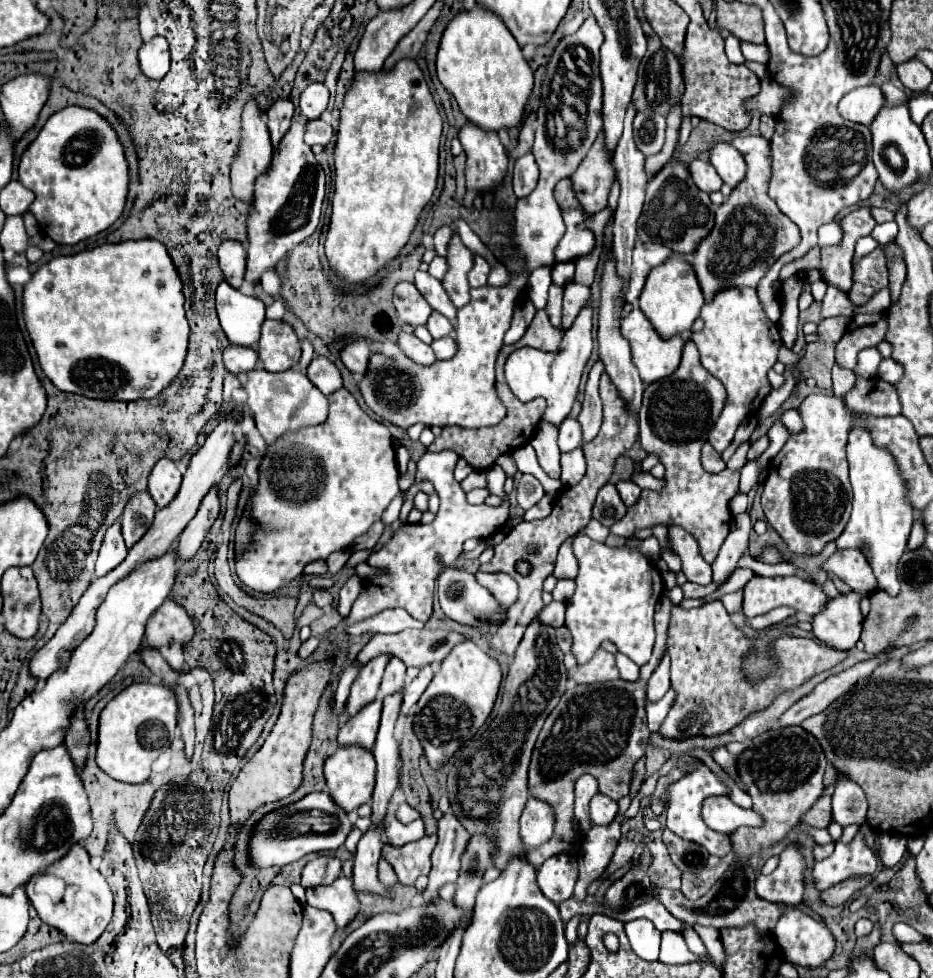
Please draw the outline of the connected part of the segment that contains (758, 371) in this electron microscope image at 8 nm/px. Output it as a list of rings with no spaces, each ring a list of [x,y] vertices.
[[[729,288],[719,292],[711,304],[701,308],[701,318],[705,328],[697,334],[691,334],[691,340],[699,348],[703,368],[721,380],[727,390],[725,408],[707,438],[717,452],[723,452],[733,440],[737,426],[751,414],[751,410],[757,414],[761,402],[771,392],[767,370],[771,370],[777,362],[777,352],[783,342],[779,328],[765,316],[755,288]]]

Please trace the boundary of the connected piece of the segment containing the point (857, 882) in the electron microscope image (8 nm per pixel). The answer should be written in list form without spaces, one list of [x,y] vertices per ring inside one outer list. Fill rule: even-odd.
[[[861,876],[861,878],[847,878],[827,890],[823,890],[821,900],[829,906],[841,906],[845,904],[849,898],[853,898],[853,894],[857,894],[859,890],[863,890],[869,882],[873,880],[873,876]]]

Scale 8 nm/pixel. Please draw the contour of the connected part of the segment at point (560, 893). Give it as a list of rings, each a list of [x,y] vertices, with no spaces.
[[[573,854],[551,856],[537,870],[537,882],[543,894],[555,904],[571,898],[577,882],[577,858]]]

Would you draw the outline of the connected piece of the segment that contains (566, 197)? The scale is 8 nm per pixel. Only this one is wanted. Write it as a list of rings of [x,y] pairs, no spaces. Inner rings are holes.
[[[563,178],[563,180],[557,184],[557,188],[555,188],[555,200],[557,200],[557,204],[559,204],[563,210],[567,210],[567,208],[579,208],[579,210],[583,212],[579,200],[575,200],[575,192],[573,192],[573,188],[571,188],[571,178]]]

